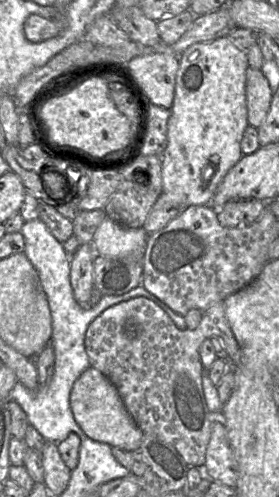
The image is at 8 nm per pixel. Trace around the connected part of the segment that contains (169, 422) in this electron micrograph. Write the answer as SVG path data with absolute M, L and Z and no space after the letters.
M135 297L115 304L95 318L86 331L85 350L92 367L103 373L117 389L128 413L143 431L172 445L189 467L202 468L211 437L211 425L220 414L209 411L204 396L202 376L207 371L200 359L202 342L213 336L221 337L228 352L230 366L238 366L241 351L225 315L224 301L202 312L196 329L179 329L169 315L146 297Z

